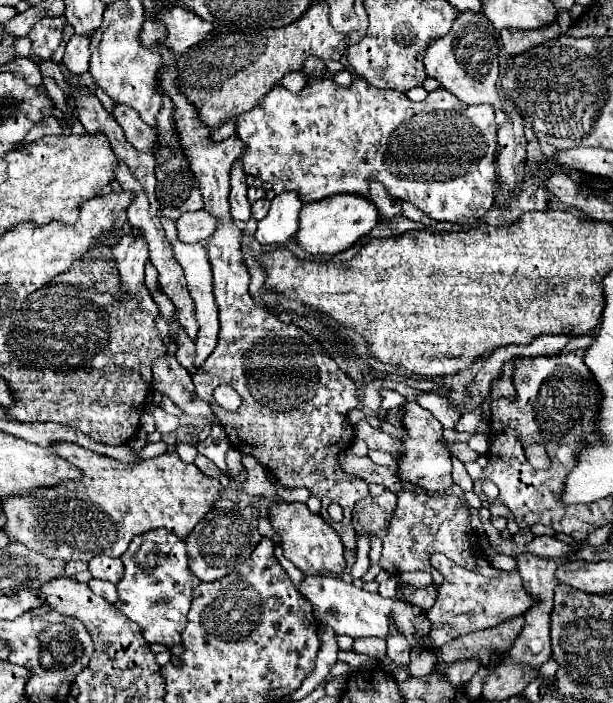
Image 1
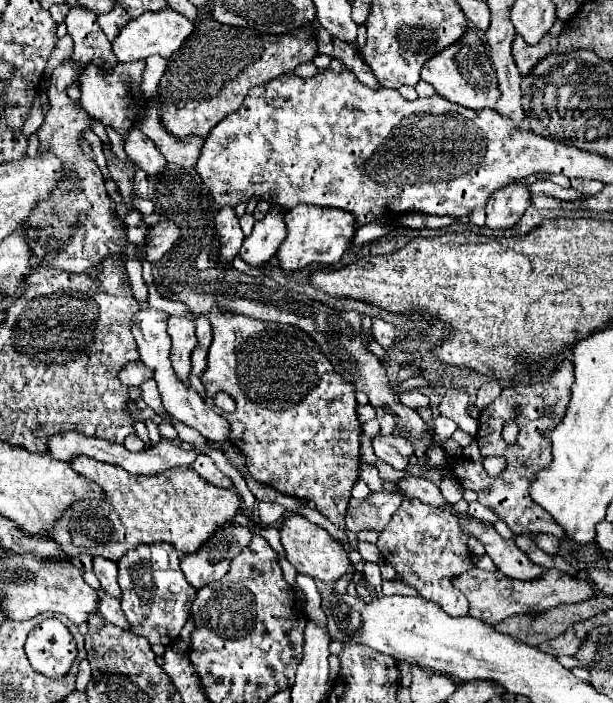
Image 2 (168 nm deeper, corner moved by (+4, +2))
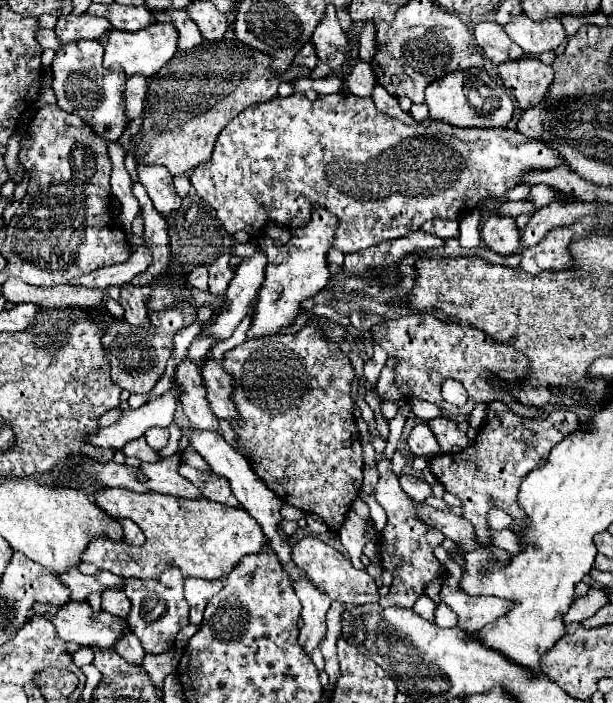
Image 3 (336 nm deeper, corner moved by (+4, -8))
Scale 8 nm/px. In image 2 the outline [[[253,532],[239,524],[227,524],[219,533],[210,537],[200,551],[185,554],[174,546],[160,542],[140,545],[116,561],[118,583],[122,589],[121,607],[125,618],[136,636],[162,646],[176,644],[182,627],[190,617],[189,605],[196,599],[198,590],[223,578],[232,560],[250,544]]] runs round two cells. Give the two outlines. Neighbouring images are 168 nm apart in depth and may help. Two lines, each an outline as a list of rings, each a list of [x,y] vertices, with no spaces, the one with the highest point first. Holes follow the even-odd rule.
[[[227,524],[198,553],[183,555],[180,568],[188,584],[198,591],[223,578],[232,560],[250,544],[252,537],[253,532],[248,528]]]
[[[160,542],[140,545],[116,561],[117,579],[122,589],[121,607],[125,618],[131,626],[131,632],[146,638],[150,645],[167,647],[176,644],[182,627],[190,617],[189,605],[196,599],[197,590],[184,577],[180,568],[181,559],[183,552]]]

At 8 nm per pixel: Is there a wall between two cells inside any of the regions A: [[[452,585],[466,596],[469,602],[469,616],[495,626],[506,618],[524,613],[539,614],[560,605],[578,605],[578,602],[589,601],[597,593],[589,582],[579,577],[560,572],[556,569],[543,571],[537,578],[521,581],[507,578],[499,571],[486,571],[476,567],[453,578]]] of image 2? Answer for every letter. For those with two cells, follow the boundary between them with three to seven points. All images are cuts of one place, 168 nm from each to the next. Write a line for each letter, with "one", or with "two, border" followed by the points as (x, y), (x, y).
A: one

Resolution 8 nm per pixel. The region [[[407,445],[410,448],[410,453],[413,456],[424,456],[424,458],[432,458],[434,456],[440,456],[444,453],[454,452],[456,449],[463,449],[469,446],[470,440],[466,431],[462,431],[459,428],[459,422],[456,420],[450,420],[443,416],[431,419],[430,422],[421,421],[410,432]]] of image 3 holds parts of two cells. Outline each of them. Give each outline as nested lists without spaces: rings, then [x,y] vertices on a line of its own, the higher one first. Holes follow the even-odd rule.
[[[440,415],[438,418],[431,419],[427,424],[434,432],[439,447],[442,447],[442,451],[445,453],[466,448],[471,444],[468,434],[466,431],[460,430],[459,422],[456,422],[456,420],[450,420],[450,418]]]
[[[421,421],[412,429],[407,441],[407,445],[410,448],[409,451],[414,457],[424,456],[424,458],[429,459],[445,453],[442,451],[442,447],[439,447],[434,432],[431,431],[430,426],[425,421]]]

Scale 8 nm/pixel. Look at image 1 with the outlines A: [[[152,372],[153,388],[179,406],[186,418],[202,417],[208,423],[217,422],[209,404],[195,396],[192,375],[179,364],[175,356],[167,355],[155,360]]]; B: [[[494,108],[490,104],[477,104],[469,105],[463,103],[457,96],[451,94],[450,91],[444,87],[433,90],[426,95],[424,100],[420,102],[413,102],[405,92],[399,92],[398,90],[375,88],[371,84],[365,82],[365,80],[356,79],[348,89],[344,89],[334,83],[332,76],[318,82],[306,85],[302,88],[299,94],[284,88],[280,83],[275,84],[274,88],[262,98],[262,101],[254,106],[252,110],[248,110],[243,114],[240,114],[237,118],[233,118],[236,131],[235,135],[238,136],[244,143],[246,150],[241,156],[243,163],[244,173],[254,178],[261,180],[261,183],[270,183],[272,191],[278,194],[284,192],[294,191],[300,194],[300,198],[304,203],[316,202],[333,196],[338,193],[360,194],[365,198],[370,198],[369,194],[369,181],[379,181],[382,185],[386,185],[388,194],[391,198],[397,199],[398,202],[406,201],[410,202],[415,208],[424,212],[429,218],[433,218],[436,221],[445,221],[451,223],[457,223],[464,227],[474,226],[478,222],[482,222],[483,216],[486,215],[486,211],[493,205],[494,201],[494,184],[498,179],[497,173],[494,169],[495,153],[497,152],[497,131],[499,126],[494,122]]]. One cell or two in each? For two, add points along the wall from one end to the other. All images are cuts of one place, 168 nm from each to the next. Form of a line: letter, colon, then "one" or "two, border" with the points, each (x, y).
A: one
B: one

